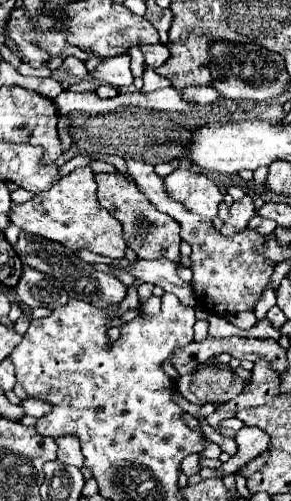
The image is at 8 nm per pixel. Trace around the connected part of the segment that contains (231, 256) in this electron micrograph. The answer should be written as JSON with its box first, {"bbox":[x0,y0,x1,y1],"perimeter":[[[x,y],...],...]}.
{"bbox":[127,161,275,313],"perimeter":[[[127,161],[127,171],[135,177],[135,183],[141,193],[147,195],[147,199],[163,213],[171,215],[181,225],[181,239],[193,247],[191,253],[191,271],[193,271],[193,289],[201,297],[201,301],[209,309],[219,309],[223,313],[239,313],[239,311],[253,311],[257,299],[261,297],[275,263],[265,259],[265,235],[257,233],[255,229],[245,227],[243,231],[235,235],[223,235],[219,233],[209,219],[203,219],[201,215],[195,215],[187,211],[187,207],[181,201],[171,199],[171,195],[165,189],[163,177],[159,177],[153,169],[153,165],[143,161]]]}

